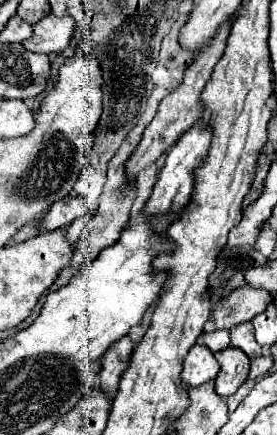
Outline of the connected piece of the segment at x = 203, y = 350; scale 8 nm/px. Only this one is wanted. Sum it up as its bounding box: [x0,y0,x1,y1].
[181,343,219,387]

